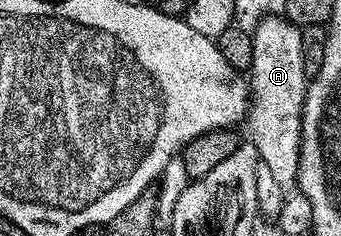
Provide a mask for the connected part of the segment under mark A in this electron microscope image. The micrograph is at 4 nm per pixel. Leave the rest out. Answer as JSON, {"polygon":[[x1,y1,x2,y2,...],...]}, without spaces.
{"polygon":[[283,16,267,17,253,31,253,64,249,71,249,98,253,105,249,110,249,141,256,146,260,163,270,168,285,192,299,181,301,124,309,85,303,34,300,27]]}

